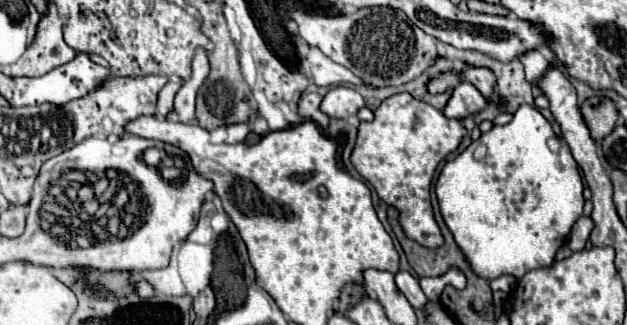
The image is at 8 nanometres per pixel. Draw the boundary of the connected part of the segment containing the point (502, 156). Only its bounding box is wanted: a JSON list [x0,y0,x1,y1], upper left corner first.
[435,106,583,280]

